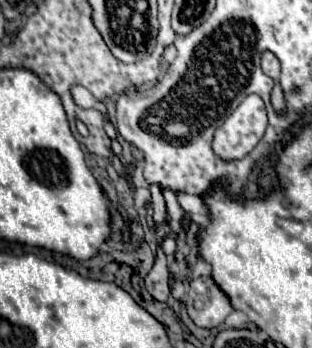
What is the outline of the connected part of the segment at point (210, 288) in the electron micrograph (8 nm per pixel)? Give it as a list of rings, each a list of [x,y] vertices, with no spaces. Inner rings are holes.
[[[209,276],[191,280],[185,308],[199,328],[217,328],[233,312],[227,296]]]

